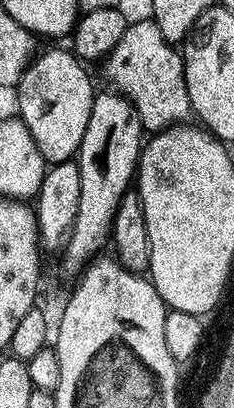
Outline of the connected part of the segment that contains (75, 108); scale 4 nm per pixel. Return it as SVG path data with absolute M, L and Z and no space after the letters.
M50 48L33 57L18 82L17 115L28 126L47 165L75 159L80 142L84 142L84 130L88 130L88 118L96 95L96 87L86 68L87 65L73 51Z

